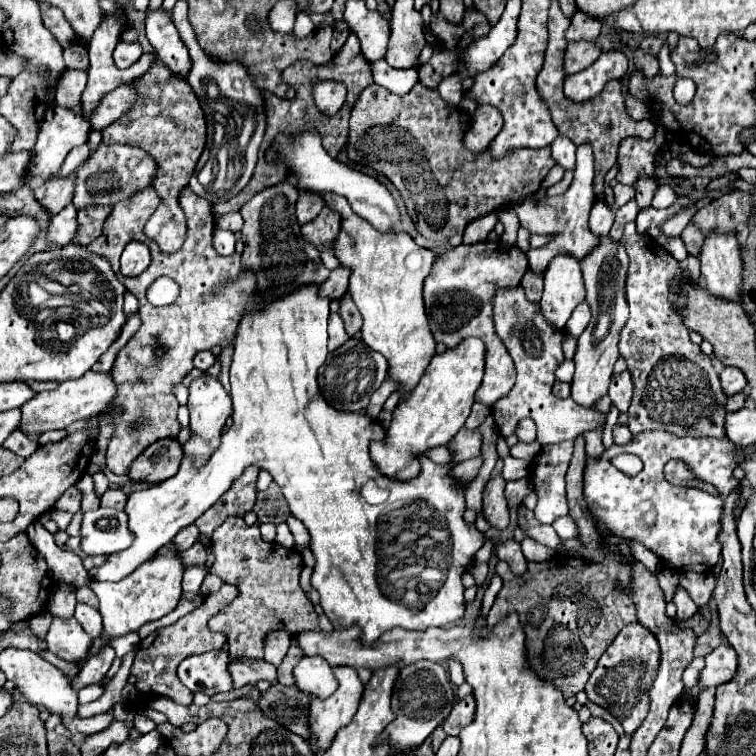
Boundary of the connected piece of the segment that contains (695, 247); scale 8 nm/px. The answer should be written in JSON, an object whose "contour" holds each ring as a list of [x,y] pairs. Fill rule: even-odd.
{"contour":[[[689,223],[689,225],[687,225],[687,229],[681,233],[681,239],[683,239],[685,247],[689,249],[689,253],[699,255],[699,247],[703,245],[705,235],[701,233],[701,229],[699,229],[695,223]]]}

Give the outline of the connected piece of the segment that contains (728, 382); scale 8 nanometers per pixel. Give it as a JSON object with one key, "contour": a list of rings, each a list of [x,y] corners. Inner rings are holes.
{"contour":[[[725,367],[719,373],[719,379],[721,379],[721,387],[723,387],[725,395],[735,395],[735,393],[743,391],[743,387],[747,385],[747,379],[745,379],[743,371],[739,371],[735,367]]]}

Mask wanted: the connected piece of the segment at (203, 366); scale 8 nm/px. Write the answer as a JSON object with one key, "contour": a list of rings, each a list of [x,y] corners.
{"contour":[[[199,351],[195,355],[195,367],[201,371],[207,371],[215,363],[215,355],[211,351]]]}

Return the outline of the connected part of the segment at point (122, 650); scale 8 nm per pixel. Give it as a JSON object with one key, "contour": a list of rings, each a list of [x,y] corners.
{"contour":[[[127,633],[123,637],[113,637],[107,645],[115,649],[115,655],[121,659],[125,653],[129,653],[135,645],[139,643],[139,635],[137,633]]]}

